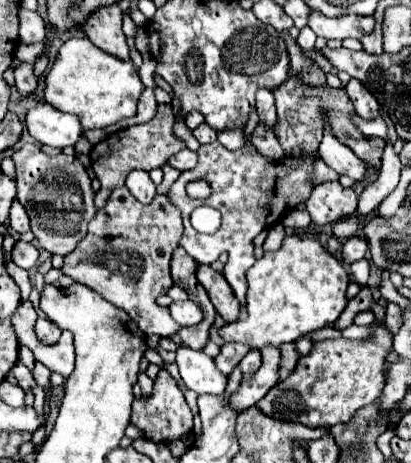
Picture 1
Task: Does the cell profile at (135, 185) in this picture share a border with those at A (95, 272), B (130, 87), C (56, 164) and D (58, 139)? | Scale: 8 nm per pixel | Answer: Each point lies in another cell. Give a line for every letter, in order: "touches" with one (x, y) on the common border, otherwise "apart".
A: touches (136, 199)
B: apart
C: apart
D: apart

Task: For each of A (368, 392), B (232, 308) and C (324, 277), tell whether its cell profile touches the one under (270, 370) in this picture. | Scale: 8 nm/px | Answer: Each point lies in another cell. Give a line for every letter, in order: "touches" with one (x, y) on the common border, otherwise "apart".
A: touches (266, 393)
B: apart
C: touches (270, 344)

